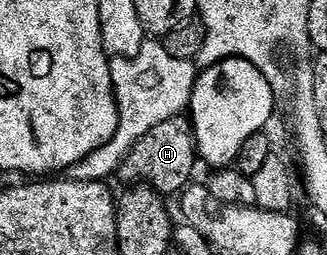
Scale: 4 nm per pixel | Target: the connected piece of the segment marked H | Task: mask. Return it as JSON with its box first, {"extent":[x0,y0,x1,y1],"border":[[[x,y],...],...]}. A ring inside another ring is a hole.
{"extent":[119,116,198,195],"border":[[[184,116],[170,118],[160,123],[149,134],[143,135],[124,157],[119,177],[127,183],[144,183],[161,195],[180,194],[190,184],[193,164],[198,164],[197,142],[193,135],[193,126]],[[185,119],[185,121],[184,121]]]}

